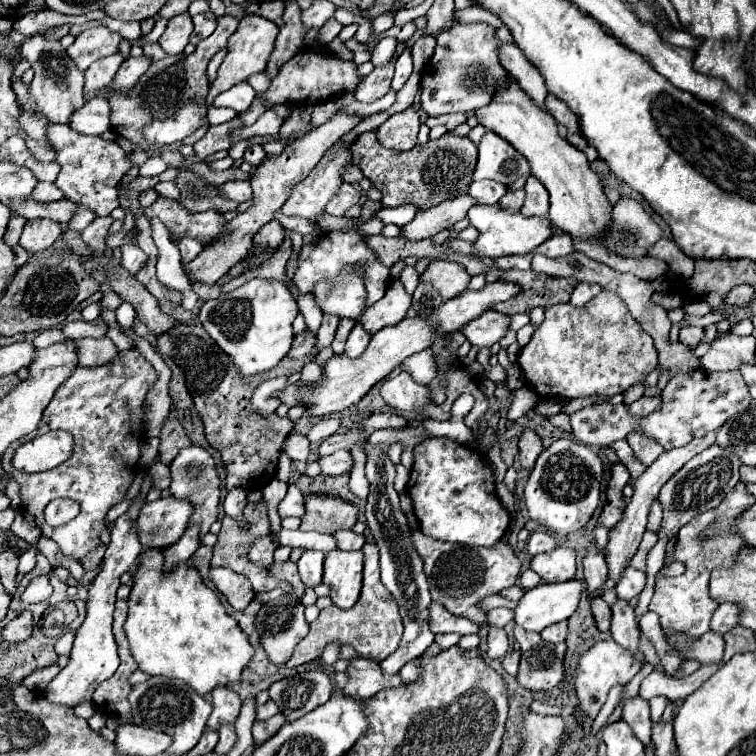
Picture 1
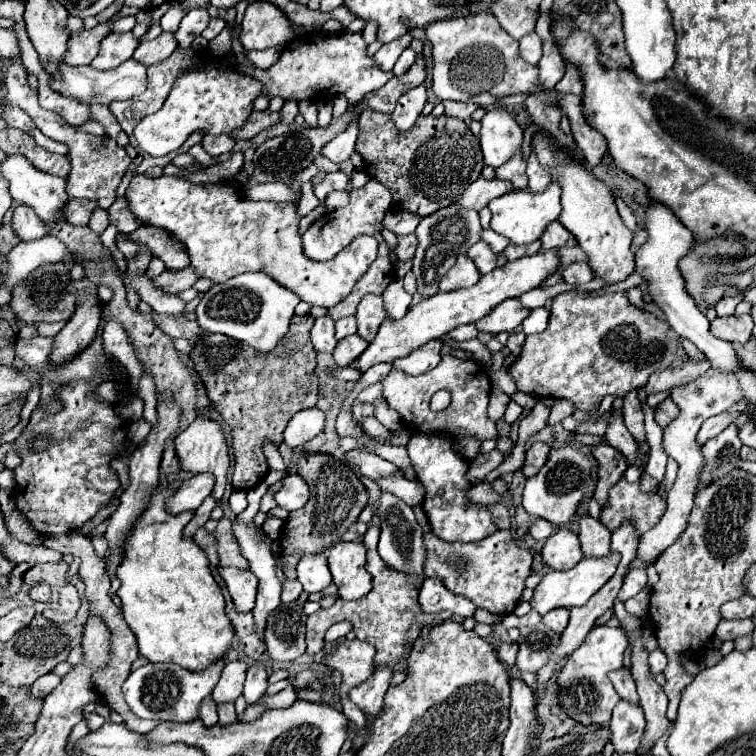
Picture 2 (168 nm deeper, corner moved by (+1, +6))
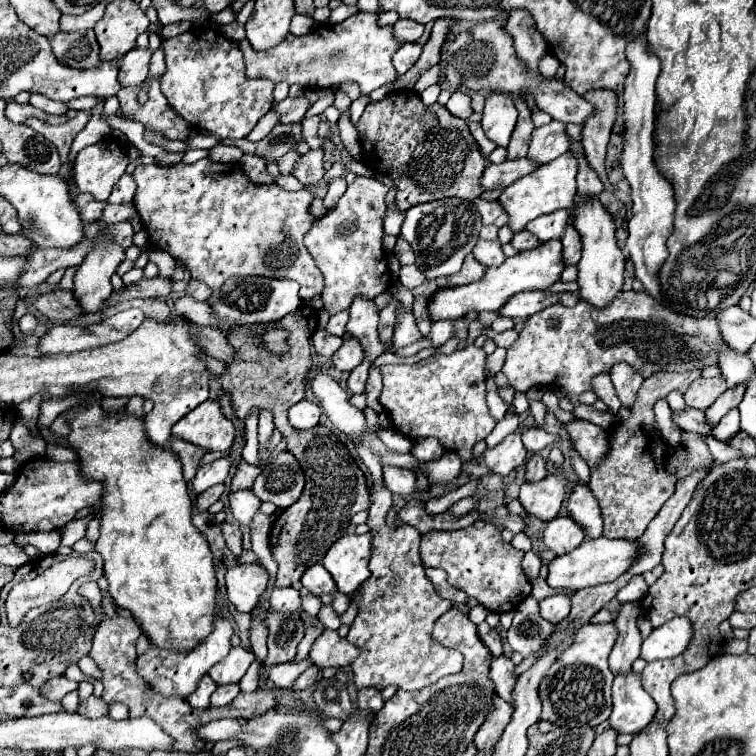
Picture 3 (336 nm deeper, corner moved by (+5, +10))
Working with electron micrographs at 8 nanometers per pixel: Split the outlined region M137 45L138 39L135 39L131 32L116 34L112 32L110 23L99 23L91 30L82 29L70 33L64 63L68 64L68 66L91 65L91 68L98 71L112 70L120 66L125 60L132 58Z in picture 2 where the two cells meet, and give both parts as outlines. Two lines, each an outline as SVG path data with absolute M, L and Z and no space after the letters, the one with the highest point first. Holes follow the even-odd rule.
M99 23L91 30L82 29L70 33L64 63L68 66L91 65L99 53L101 42L110 32L112 32L110 23Z
M110 32L101 42L99 53L91 62L91 68L98 71L112 70L125 60L132 58L137 49L138 39L131 32L116 34Z

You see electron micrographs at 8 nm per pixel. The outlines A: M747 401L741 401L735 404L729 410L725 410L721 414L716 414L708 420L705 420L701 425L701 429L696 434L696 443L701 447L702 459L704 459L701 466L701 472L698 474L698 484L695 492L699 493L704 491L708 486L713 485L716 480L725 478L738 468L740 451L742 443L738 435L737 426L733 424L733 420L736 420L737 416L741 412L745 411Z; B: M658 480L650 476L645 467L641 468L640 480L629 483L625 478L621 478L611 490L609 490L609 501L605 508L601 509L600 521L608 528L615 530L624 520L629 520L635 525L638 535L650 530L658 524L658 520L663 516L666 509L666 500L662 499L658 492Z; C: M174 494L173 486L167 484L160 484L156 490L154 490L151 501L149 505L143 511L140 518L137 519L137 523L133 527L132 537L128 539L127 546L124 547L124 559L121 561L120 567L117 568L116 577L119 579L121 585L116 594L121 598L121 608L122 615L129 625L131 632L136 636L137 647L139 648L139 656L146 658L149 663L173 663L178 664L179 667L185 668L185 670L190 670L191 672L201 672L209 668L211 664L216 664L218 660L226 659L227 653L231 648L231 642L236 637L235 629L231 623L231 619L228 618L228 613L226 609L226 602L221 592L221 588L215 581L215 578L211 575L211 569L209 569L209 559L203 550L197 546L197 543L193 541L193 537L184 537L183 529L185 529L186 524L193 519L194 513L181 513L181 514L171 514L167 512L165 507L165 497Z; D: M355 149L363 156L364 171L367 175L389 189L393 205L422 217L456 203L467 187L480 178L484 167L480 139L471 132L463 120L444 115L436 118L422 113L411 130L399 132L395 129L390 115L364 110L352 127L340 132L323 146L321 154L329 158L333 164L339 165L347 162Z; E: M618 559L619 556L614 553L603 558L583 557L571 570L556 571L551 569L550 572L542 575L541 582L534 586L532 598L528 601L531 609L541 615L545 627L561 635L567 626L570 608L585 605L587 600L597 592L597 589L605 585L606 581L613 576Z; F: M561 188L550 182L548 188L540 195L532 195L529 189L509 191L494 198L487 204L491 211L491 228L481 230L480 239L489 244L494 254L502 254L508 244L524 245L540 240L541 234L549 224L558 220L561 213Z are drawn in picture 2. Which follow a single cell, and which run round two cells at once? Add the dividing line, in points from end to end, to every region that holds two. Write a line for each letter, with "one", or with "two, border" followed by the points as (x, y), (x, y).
A: two, border (731, 423), (715, 435), (700, 446)
B: two, border (638, 482), (639, 487), (646, 494), (656, 494)
C: one
D: two, border (358, 119), (357, 134), (356, 148)
E: two, border (569, 609), (567, 607), (555, 607), (542, 617)
F: two, border (489, 228), (500, 233), (510, 242)

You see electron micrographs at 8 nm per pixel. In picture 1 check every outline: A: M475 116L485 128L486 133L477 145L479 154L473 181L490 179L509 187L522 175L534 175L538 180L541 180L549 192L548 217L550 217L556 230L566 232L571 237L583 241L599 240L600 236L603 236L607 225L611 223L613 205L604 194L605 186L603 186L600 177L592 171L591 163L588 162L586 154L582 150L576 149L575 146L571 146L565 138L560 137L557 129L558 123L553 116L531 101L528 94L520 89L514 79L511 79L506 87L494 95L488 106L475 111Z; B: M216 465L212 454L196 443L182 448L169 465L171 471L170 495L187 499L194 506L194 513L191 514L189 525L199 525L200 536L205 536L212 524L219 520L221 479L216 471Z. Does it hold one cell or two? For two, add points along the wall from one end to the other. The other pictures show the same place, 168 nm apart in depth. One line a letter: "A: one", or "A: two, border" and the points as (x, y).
A: two, border (486, 131), (491, 130), (503, 137), (525, 159), (530, 167), (531, 174)
B: one

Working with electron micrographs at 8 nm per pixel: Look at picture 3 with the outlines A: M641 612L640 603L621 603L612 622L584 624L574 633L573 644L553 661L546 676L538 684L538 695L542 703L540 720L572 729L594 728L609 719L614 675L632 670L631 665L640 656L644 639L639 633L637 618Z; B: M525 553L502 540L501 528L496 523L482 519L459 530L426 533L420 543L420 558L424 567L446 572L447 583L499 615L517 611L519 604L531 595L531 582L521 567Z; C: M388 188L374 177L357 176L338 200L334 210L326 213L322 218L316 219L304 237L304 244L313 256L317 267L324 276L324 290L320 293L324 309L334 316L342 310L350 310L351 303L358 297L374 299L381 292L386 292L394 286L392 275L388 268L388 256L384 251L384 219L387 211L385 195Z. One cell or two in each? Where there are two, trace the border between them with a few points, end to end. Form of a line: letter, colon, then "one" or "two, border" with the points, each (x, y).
A: two, border (612, 621), (616, 630), (616, 639), (608, 655), (607, 662), (613, 675)
B: one
C: one

